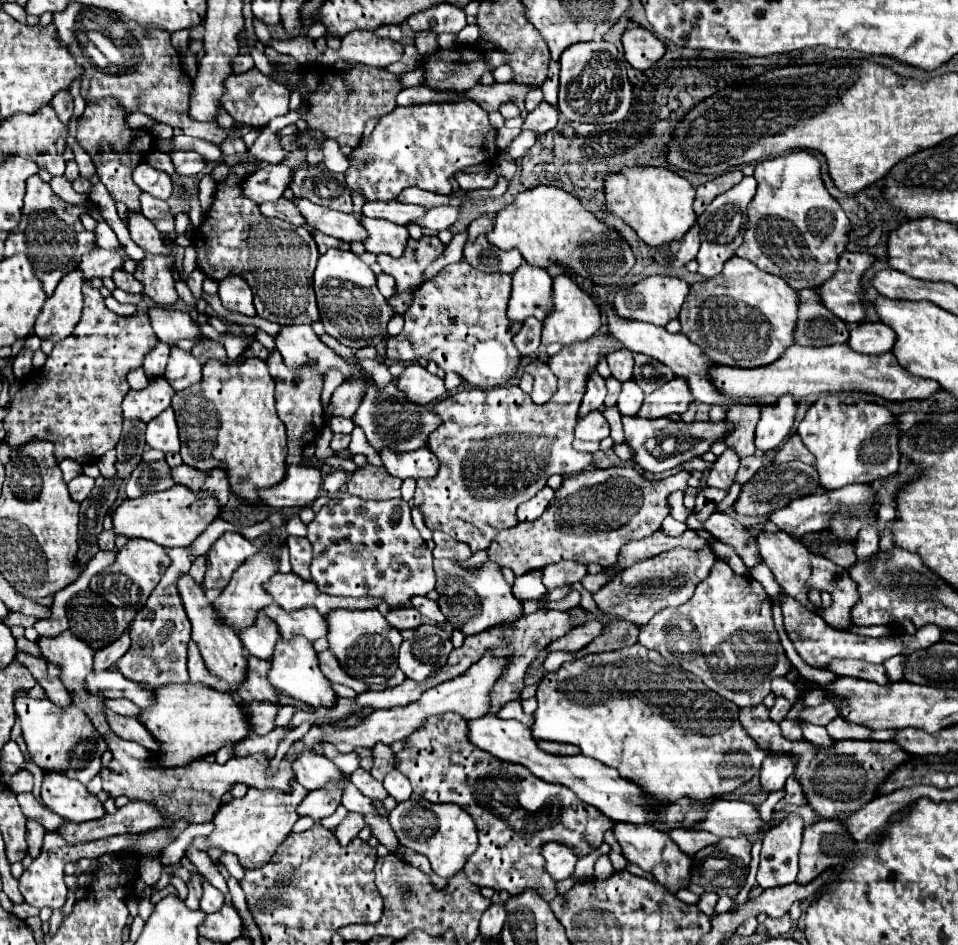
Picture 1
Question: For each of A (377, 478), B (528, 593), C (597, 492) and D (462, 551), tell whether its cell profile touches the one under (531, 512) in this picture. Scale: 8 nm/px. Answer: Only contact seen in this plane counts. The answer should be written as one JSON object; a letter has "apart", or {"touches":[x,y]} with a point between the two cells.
{"A":"apart","B":"apart","C":{"touches":[543,512]},"D":"apart"}

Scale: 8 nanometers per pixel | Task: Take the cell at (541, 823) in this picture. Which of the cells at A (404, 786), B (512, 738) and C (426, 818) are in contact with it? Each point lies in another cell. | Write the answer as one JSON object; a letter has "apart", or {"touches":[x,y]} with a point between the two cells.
{"A":{"touches":[406,777]},"B":{"touches":[535,776]},"C":{"touches":[472,820]}}

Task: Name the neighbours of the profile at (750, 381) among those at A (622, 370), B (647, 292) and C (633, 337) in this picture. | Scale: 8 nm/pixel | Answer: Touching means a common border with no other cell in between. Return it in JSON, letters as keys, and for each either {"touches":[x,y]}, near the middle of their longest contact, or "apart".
{"A":"apart","B":"apart","C":{"touches":[734,396]}}

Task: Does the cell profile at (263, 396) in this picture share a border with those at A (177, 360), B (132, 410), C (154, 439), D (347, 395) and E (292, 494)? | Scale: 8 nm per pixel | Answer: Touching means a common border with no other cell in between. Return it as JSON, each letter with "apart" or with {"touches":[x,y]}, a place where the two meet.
{"A":{"touches":[193,384]},"B":{"touches":[171,399]},"C":{"touches":[177,428]},"D":"apart","E":{"touches":[271,486]}}

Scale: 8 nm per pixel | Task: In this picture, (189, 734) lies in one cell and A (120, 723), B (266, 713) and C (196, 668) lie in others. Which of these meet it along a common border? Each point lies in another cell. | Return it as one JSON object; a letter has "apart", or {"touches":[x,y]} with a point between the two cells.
{"A":{"touches":[150,734]},"B":{"touches":[248,719]},"C":{"touches":[207,686]}}

